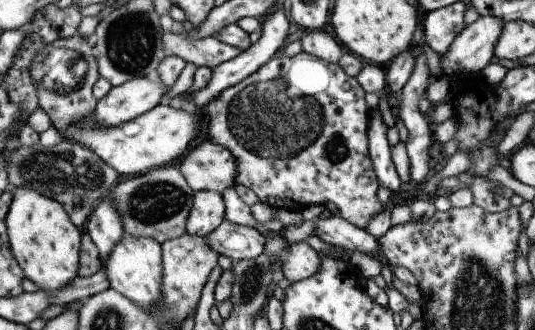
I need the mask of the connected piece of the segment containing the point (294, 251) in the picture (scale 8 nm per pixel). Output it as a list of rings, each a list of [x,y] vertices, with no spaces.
[[[305,240],[290,244],[282,251],[281,277],[294,283],[316,273],[319,255],[306,244]]]

